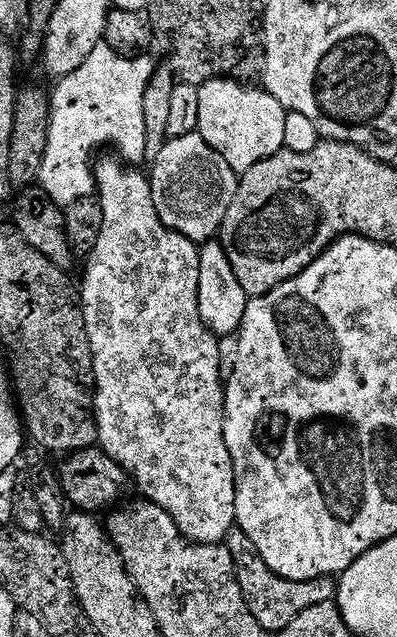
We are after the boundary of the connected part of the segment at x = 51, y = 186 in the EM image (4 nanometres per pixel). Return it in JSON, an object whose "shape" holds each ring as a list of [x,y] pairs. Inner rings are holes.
{"shape":[[[102,42],[97,45],[97,49],[93,49],[93,53],[89,53],[89,57],[85,57],[85,65],[81,65],[81,69],[77,69],[73,73],[66,75],[64,79],[58,80],[54,84],[55,92],[50,92],[49,98],[51,101],[51,120],[49,121],[49,137],[45,145],[45,161],[41,161],[41,173],[39,174],[37,183],[45,189],[45,193],[49,193],[49,197],[60,207],[66,209],[71,204],[81,201],[82,199],[90,199],[96,194],[97,188],[95,186],[95,172],[93,170],[93,158],[91,154],[94,153],[98,147],[103,147],[106,143],[112,143],[119,152],[117,152],[120,160],[126,161],[131,165],[139,165],[143,163],[145,157],[145,89],[149,85],[149,81],[153,77],[157,63],[156,60],[151,60],[150,54],[143,54],[136,59],[126,59],[118,56],[113,49],[109,49],[106,43]]]}

